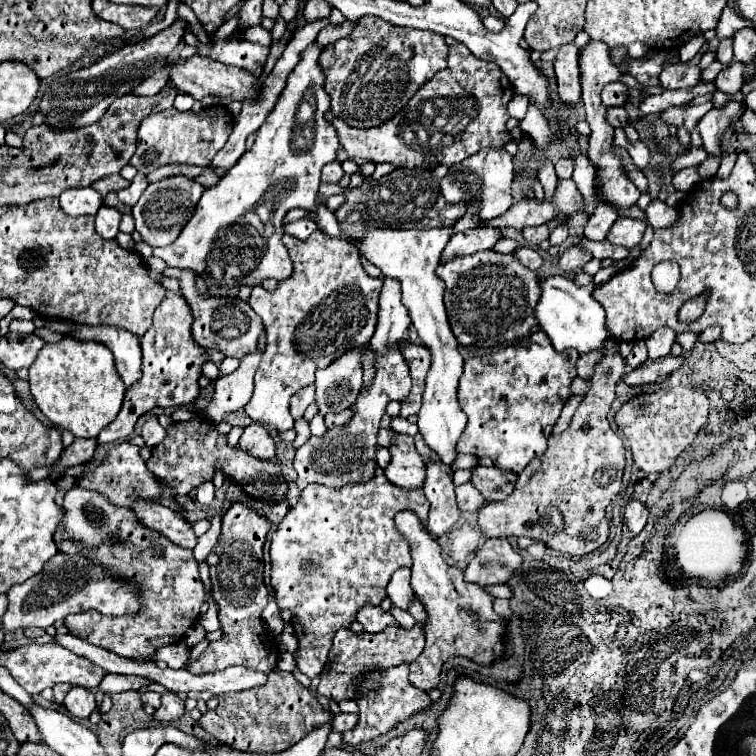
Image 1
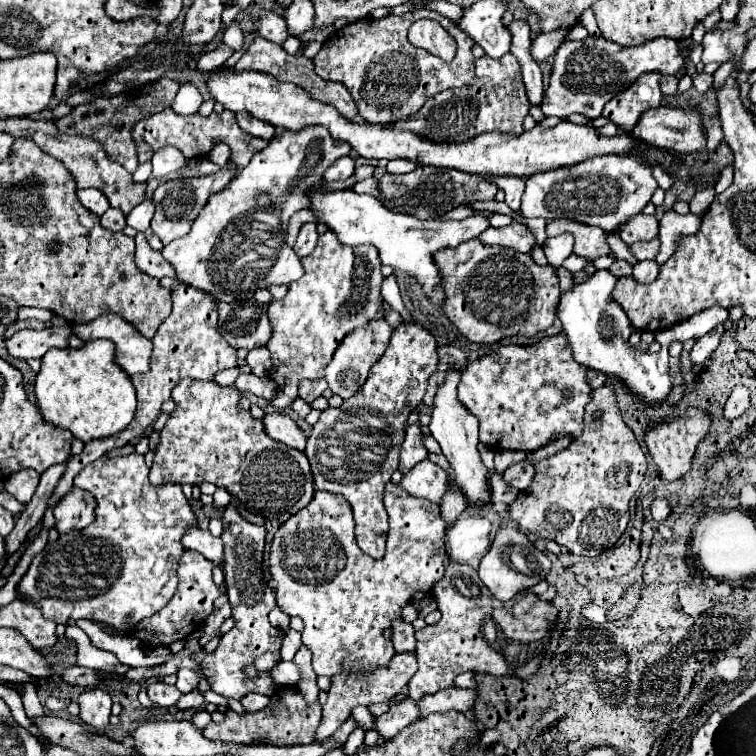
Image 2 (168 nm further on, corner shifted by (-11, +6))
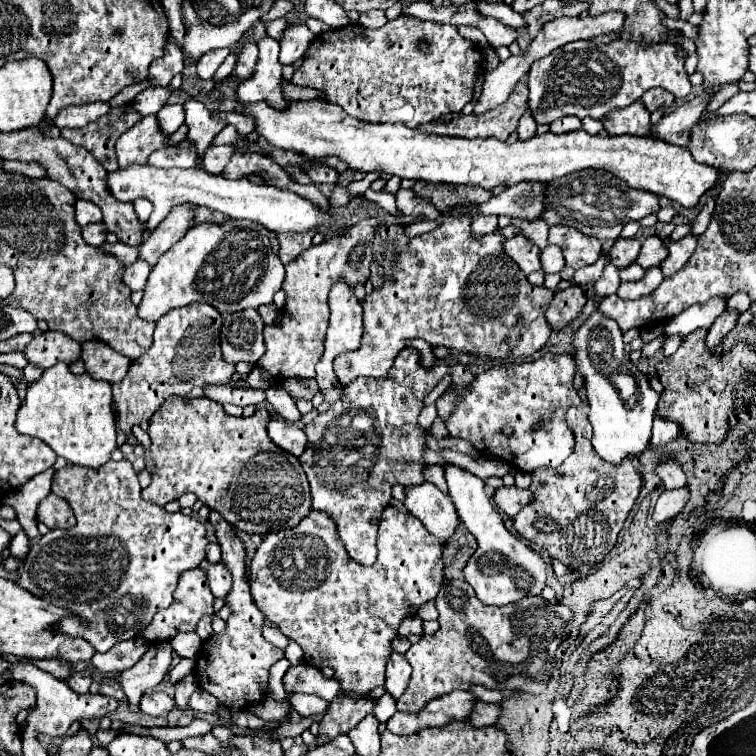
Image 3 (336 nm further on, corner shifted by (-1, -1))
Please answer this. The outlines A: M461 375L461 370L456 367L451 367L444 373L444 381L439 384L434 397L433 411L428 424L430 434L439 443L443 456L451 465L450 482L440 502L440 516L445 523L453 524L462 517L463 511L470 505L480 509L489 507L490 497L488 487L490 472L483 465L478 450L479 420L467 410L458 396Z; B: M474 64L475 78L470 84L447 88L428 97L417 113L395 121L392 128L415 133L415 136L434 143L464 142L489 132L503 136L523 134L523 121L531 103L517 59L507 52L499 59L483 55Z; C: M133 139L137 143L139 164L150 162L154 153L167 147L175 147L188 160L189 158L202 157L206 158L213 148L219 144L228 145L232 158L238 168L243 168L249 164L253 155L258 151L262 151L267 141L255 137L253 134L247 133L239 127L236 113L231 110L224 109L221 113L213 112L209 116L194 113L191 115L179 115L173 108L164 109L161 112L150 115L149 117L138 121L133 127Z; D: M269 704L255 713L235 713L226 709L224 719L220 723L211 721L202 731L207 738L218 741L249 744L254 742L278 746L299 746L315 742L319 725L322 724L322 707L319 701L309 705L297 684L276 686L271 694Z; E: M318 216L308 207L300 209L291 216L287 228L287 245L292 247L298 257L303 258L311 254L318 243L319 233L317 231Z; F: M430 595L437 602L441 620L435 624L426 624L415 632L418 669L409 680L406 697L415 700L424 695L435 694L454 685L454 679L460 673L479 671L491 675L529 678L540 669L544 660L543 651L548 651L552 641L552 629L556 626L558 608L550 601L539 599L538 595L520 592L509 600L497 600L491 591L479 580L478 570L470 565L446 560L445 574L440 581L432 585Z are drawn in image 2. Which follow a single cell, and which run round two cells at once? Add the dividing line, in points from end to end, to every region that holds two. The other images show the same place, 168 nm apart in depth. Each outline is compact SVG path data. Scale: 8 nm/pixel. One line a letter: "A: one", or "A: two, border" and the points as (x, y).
A: two, border (451, 476), (461, 490), (470, 504)
B: one
C: one
D: one
E: two, border (315, 223), (307, 221), (300, 227), (293, 247)
F: one

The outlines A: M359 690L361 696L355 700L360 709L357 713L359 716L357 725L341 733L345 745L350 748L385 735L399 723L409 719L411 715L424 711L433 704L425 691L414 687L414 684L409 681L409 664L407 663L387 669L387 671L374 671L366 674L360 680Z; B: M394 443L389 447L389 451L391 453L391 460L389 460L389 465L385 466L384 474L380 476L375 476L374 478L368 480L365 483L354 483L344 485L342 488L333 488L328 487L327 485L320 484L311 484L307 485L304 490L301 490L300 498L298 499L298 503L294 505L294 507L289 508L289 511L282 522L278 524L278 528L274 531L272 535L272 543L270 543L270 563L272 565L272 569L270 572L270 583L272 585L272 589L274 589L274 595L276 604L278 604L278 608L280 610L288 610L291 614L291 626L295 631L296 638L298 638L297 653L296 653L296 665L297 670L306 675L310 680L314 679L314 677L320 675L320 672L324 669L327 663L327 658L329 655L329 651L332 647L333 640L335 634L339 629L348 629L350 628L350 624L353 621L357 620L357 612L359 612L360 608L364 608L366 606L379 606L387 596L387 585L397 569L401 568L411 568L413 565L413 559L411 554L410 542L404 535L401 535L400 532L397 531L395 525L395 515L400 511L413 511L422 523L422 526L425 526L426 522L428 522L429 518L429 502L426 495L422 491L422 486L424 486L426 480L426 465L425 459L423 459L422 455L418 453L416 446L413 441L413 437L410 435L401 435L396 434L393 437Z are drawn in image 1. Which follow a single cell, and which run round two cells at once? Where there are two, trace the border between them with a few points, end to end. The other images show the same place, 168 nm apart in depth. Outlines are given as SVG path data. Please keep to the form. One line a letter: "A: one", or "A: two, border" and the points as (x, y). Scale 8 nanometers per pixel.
A: one
B: two, border (384, 474), (389, 482), (403, 489), (421, 489)

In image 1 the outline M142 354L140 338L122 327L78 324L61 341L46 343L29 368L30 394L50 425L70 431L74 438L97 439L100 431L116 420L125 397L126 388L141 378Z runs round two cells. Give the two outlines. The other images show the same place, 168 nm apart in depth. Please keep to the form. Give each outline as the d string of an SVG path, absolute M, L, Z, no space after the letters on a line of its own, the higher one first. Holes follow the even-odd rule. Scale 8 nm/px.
M78 324L69 334L76 341L96 341L113 353L115 367L126 388L141 378L142 354L140 338L122 327Z
M66 334L61 341L46 343L29 368L30 394L50 425L63 431L70 431L74 438L97 439L100 431L116 420L125 397L126 386L115 367L113 353L108 347L96 341L76 341Z

